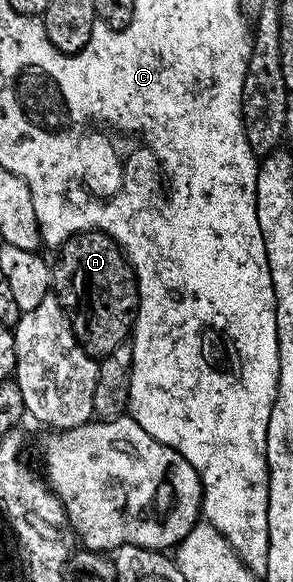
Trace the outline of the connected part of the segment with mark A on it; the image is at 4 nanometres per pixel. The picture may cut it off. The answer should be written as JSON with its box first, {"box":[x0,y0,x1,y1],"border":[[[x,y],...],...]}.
{"box":[50,230,138,359],"border":[[[101,230],[73,234],[60,245],[57,254],[50,270],[51,289],[68,314],[80,346],[95,359],[102,359],[129,341],[138,305],[136,273],[119,244]]]}

